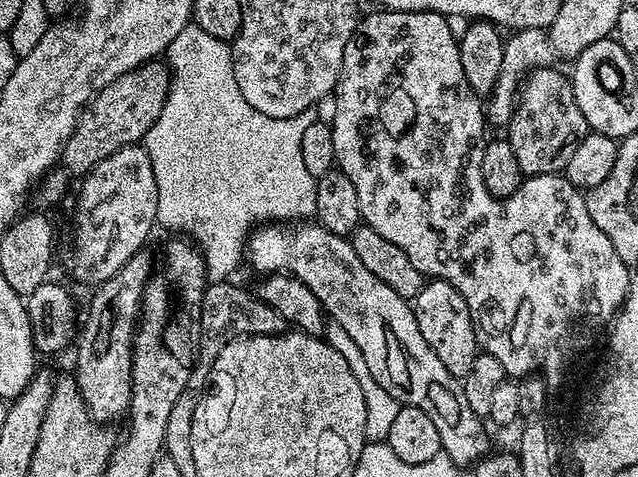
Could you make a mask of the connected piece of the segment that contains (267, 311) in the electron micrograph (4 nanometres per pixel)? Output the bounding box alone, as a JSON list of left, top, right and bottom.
[201,280,287,356]

